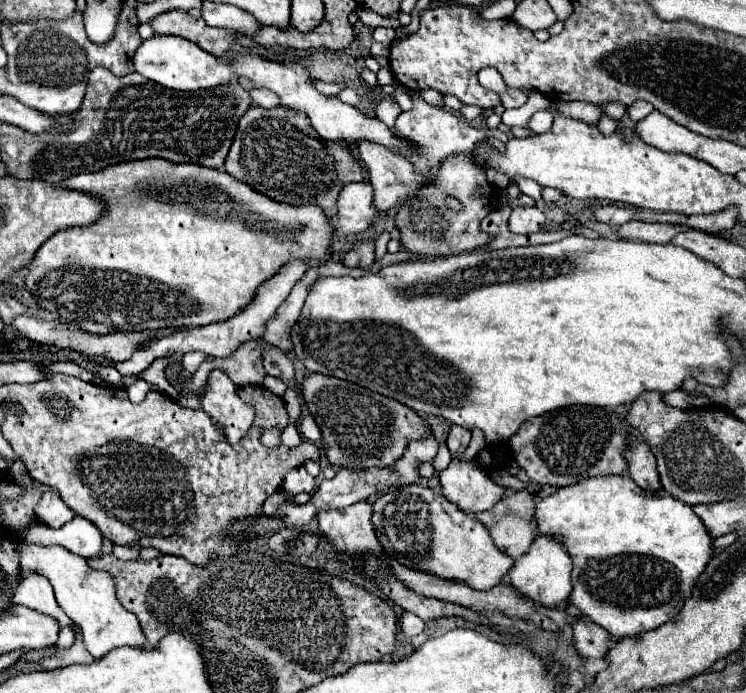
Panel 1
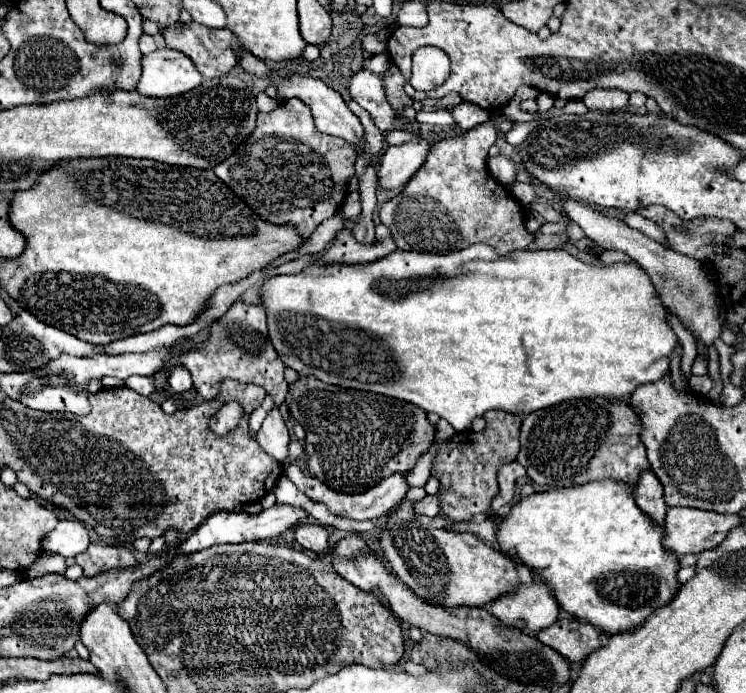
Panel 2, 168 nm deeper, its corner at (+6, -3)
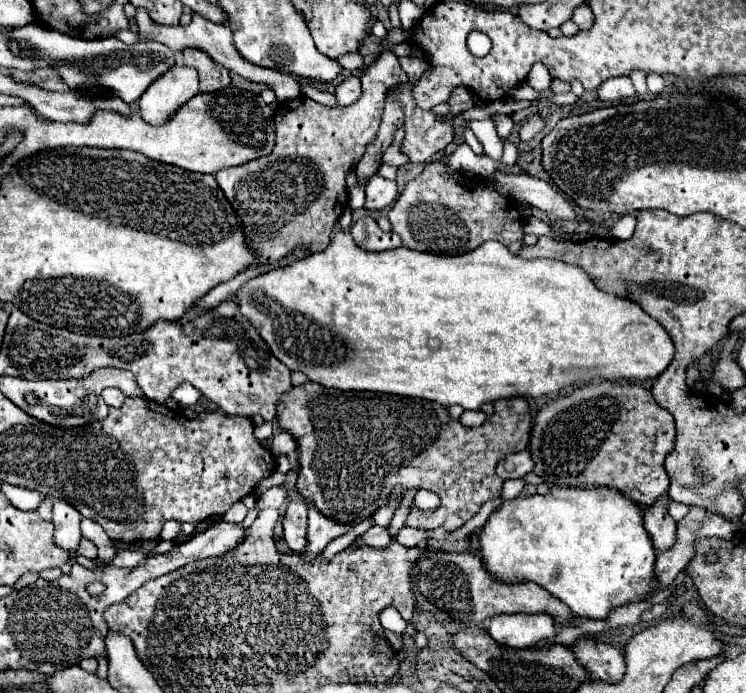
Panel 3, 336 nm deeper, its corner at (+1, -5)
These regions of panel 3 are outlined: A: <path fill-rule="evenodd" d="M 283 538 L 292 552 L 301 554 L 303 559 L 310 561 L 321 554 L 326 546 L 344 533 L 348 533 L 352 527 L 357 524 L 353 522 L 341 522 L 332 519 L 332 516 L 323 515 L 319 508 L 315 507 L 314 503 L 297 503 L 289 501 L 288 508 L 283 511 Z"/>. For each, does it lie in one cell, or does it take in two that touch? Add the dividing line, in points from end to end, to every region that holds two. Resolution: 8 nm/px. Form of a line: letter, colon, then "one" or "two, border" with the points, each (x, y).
A: two, border (306, 503), (307, 544), (302, 554)

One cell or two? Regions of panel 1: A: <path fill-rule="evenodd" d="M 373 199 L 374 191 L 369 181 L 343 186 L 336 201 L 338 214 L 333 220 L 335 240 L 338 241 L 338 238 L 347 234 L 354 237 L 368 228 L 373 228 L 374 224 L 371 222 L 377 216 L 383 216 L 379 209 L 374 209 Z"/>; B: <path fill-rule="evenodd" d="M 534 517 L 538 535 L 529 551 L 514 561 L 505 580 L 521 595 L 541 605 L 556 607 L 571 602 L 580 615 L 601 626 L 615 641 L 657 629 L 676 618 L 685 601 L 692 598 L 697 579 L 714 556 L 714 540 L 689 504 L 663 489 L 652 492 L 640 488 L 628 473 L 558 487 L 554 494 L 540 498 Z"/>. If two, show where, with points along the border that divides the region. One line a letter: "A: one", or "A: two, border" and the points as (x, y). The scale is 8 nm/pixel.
A: one
B: two, border (538, 535), (550, 533), (558, 537), (568, 551), (571, 558), (571, 590), (568, 600)

